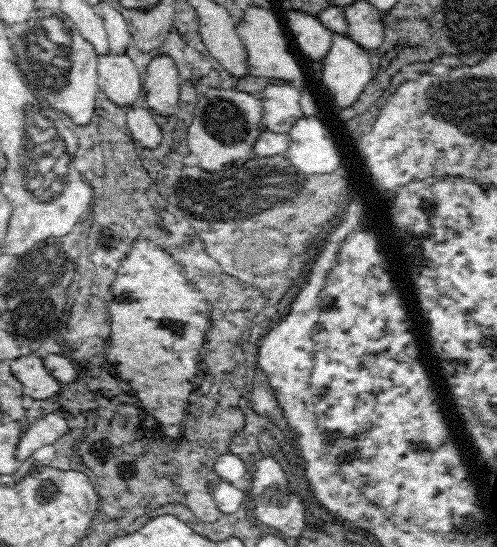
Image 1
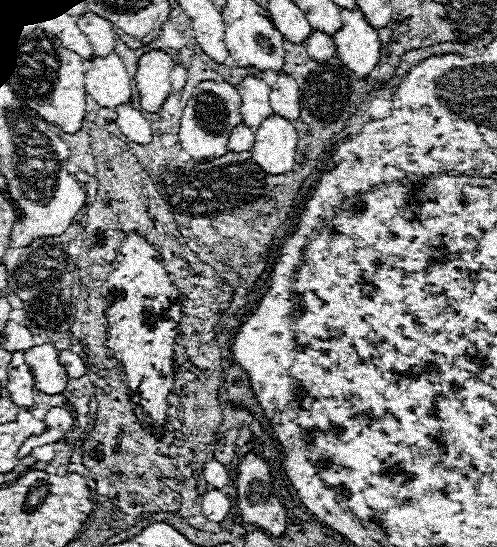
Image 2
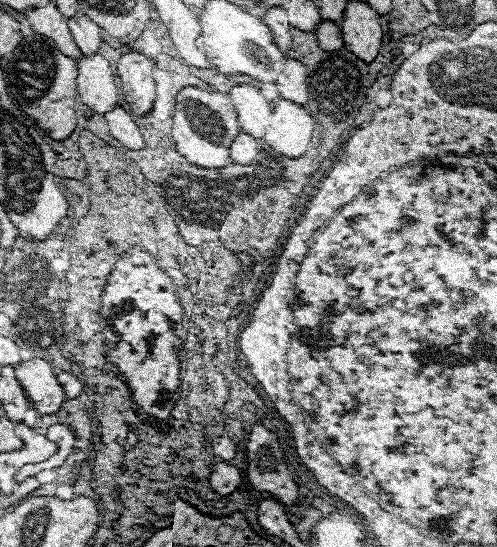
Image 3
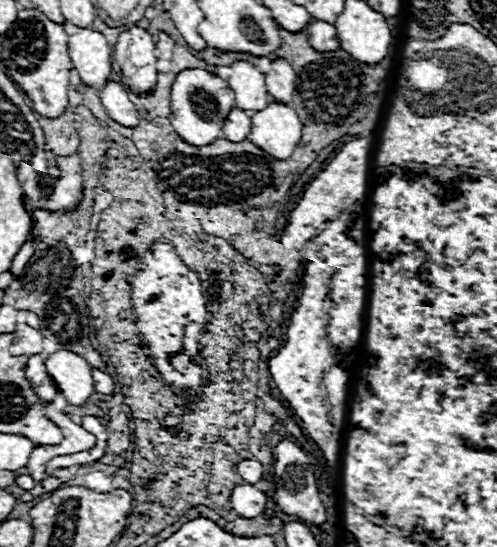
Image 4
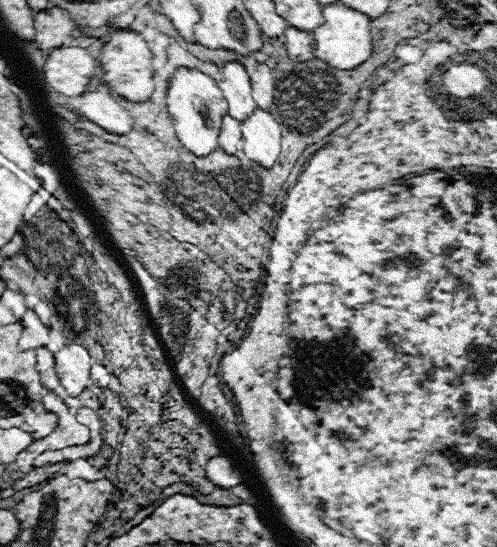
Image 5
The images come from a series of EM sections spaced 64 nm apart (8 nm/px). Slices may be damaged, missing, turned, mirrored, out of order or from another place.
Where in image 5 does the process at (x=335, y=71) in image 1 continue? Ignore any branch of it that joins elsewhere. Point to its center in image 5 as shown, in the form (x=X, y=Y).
(x=342, y=39)

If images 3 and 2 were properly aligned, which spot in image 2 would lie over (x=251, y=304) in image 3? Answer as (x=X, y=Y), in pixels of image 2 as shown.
(x=247, y=312)

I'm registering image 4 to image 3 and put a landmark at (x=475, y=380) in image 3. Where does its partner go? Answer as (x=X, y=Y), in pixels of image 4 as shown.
(x=476, y=396)

